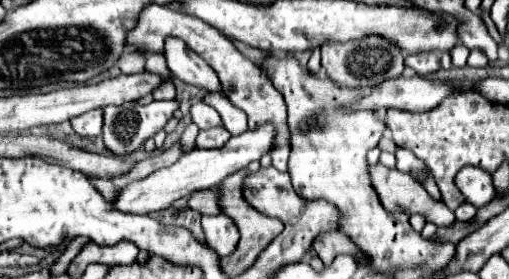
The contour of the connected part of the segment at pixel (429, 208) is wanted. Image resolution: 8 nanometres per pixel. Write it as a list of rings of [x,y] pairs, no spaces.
[[[377,163],[377,165],[369,165],[369,177],[371,177],[371,185],[379,197],[379,201],[383,203],[383,207],[387,211],[403,211],[407,215],[423,215],[427,223],[433,223],[437,227],[451,227],[455,225],[455,213],[451,209],[447,209],[447,205],[443,201],[433,199],[423,187],[421,183],[409,175],[409,173],[401,173],[399,169],[387,169],[385,165]]]

